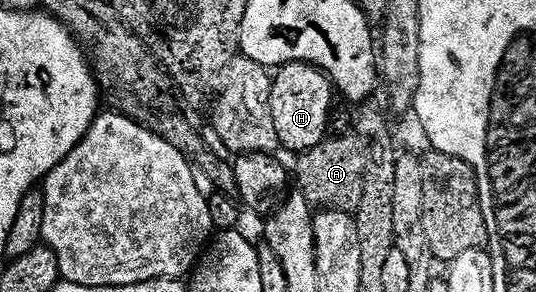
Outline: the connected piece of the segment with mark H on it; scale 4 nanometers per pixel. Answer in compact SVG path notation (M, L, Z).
M285 65L274 74L271 83L271 110L273 123L277 127L279 144L284 150L292 149L292 154L298 155L317 147L325 140L328 136L327 119L333 108L331 93L333 94L333 86L327 74L313 65Z

